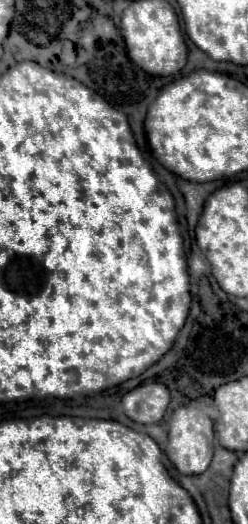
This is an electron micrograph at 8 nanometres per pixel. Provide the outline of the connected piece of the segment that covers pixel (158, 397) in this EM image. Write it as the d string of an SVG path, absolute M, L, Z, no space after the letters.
M147 383L123 397L123 411L137 423L159 423L169 407L169 389L163 383Z

